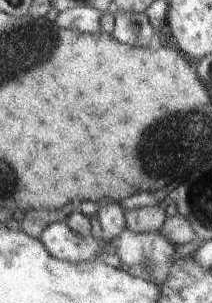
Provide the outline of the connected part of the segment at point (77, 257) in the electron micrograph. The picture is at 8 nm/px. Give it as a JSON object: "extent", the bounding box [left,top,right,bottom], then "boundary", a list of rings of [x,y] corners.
{"extent":[37,221,113,263],"boundary":[[[64,221],[50,223],[37,235],[37,239],[50,256],[71,263],[93,261],[98,259],[99,253],[113,254],[113,249],[109,247],[110,239],[104,237],[98,239],[91,237],[90,234],[81,237],[73,233]]]}

